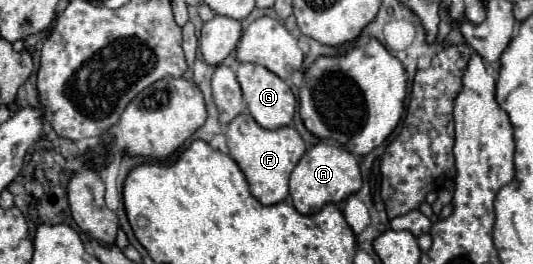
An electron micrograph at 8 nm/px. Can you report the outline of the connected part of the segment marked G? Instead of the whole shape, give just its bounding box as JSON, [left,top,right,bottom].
[237,64,298,130]

